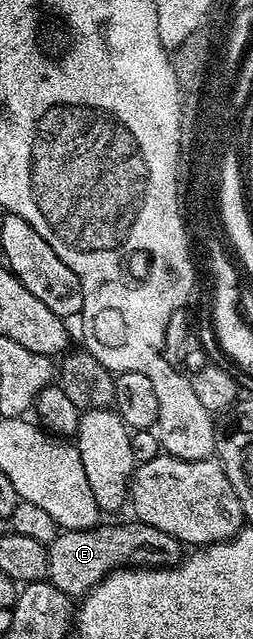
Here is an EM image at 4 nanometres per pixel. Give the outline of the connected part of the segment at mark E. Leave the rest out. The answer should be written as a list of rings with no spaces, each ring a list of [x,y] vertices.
[[[139,520],[126,524],[95,525],[92,528],[67,528],[59,531],[47,547],[48,583],[66,596],[81,598],[96,587],[103,577],[120,567],[161,567],[176,564],[184,546],[170,534]]]

